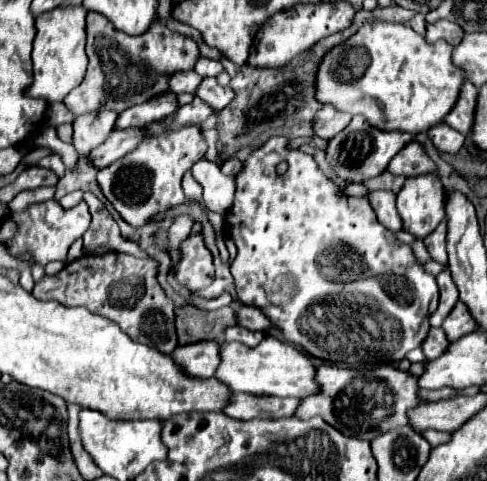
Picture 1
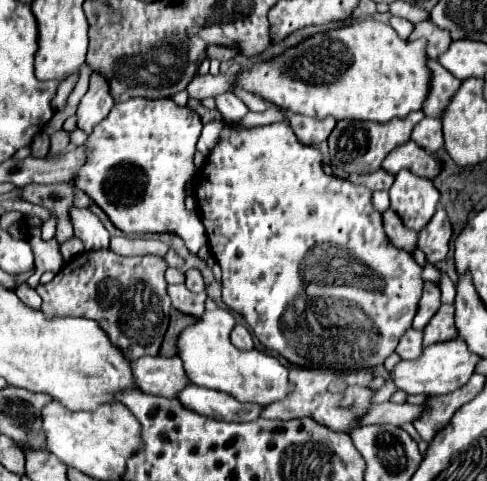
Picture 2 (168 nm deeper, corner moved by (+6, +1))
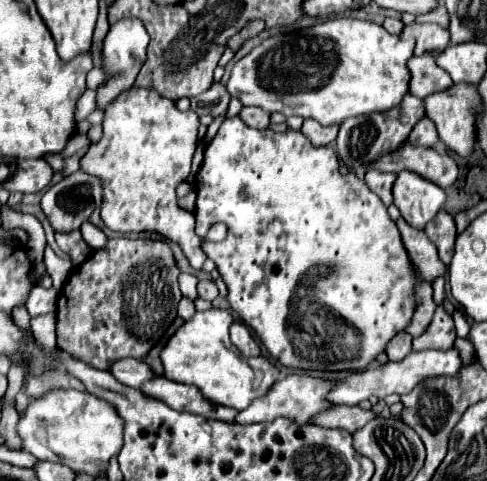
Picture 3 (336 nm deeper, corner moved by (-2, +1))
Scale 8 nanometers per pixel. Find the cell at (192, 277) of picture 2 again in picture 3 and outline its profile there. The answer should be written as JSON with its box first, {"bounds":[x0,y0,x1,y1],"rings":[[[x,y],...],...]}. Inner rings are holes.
{"bounds":[198,280,218,302],"rings":[[[200,280],[198,282],[198,296],[204,298],[204,300],[208,300],[208,302],[212,302],[218,296],[216,284],[212,280]]]}

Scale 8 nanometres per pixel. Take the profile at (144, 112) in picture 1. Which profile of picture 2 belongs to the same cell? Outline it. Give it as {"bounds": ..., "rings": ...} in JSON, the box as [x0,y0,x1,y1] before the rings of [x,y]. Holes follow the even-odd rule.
{"bounds":[74,98,208,252],"rings":[[[172,98],[128,100],[128,102],[114,104],[114,108],[110,110],[110,114],[108,114],[108,116],[94,128],[94,132],[88,136],[88,142],[86,142],[86,144],[88,144],[88,162],[86,162],[84,168],[80,168],[80,172],[76,174],[74,184],[76,184],[80,190],[84,190],[84,192],[110,216],[110,220],[114,222],[114,226],[120,228],[122,232],[126,232],[126,234],[140,234],[140,232],[170,232],[170,234],[178,234],[178,236],[186,242],[186,246],[188,246],[190,252],[198,252],[198,250],[202,248],[202,244],[208,242],[208,238],[206,238],[206,232],[204,232],[204,226],[202,226],[200,216],[188,212],[186,206],[184,206],[184,200],[186,200],[186,190],[184,190],[184,186],[186,186],[186,182],[194,176],[194,164],[192,164],[192,160],[194,160],[194,154],[196,154],[196,142],[198,142],[198,138],[200,138],[202,126],[204,126],[204,124],[202,124],[202,118],[200,118],[194,110],[190,110],[188,106],[178,106]]]}

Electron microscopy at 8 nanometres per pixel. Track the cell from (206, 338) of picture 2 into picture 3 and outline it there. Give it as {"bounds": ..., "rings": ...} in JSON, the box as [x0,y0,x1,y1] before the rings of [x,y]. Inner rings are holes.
{"bounds":[162,308,278,410],"rings":[[[211,308],[206,312],[196,312],[188,322],[184,322],[162,350],[164,376],[196,386],[206,400],[234,410],[244,410],[254,398],[260,398],[274,384],[278,368],[268,362],[268,358],[244,358],[228,338],[228,328],[232,316],[224,309]]]}

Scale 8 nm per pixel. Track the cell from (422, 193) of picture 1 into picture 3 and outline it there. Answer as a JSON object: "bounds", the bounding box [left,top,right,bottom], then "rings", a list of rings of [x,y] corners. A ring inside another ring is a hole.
{"bounds":[392,170,446,230],"rings":[[[408,170],[398,172],[392,194],[394,206],[400,210],[402,218],[418,230],[422,230],[438,214],[446,200],[446,194],[440,186]]]}

